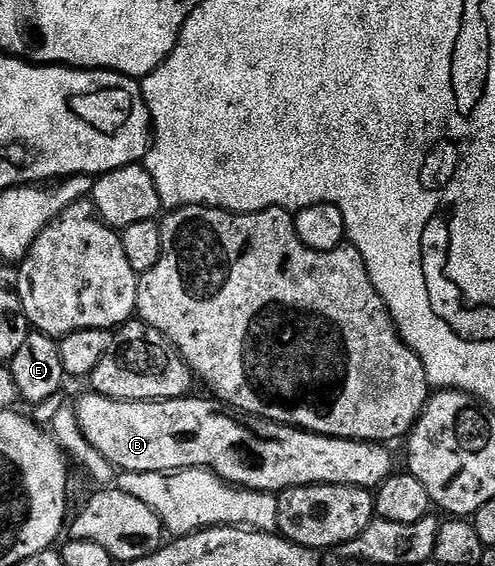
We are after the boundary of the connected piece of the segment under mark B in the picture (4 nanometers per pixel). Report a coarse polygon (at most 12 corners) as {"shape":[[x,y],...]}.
{"shape":[[87,391],[85,439],[116,470],[210,469],[278,495],[374,490],[386,444],[232,415],[206,396]]}

